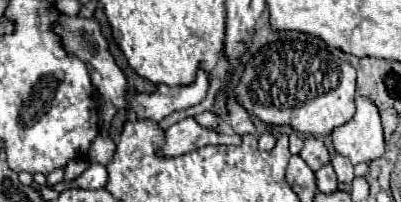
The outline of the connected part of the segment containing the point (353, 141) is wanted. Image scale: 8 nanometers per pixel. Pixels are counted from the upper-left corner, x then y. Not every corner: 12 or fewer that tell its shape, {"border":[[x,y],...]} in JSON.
{"border":[[356,97],[332,145],[354,165],[384,153],[380,115]]}

